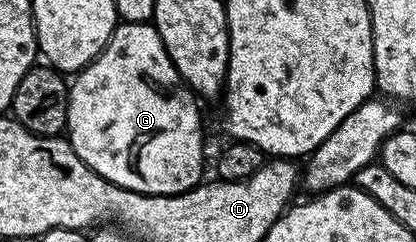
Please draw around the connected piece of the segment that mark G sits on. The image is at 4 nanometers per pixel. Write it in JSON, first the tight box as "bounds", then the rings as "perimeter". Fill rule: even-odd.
{"bounds":[66,23,204,197],"perimeter":[[[120,23],[112,30],[112,37],[102,52],[94,58],[86,68],[75,74],[68,91],[68,124],[66,126],[66,140],[72,150],[82,159],[82,163],[89,165],[97,177],[106,179],[123,189],[135,193],[146,193],[149,197],[173,197],[175,193],[186,193],[201,184],[204,173],[204,129],[200,126],[200,109],[198,98],[191,89],[185,85],[176,69],[176,64],[170,59],[162,39],[158,35],[156,26],[151,23],[139,25],[138,23]]]}

